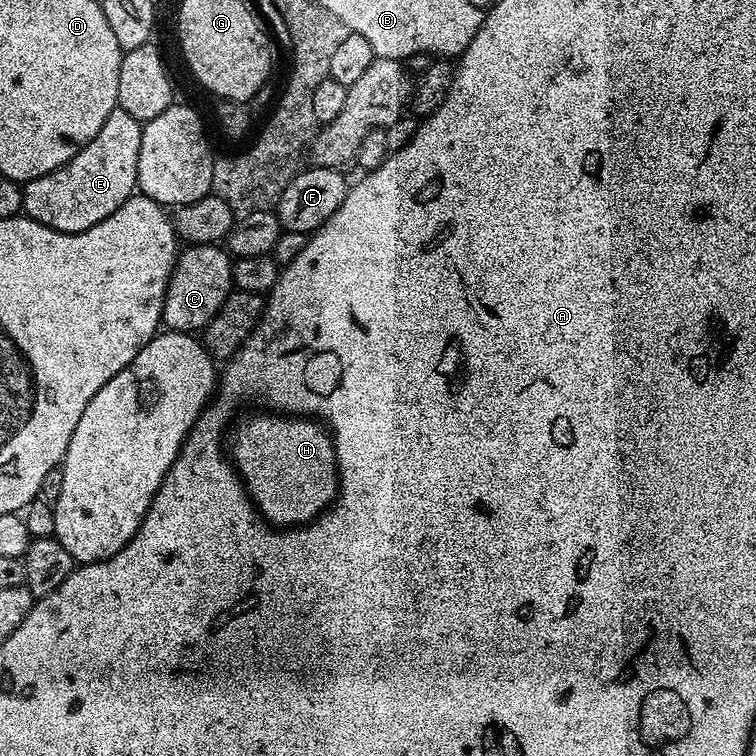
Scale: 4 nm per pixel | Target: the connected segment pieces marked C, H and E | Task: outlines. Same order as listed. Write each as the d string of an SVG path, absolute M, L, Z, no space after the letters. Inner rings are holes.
M215 243L193 244L184 249L177 255L176 265L172 267L172 279L168 281L168 293L164 299L162 324L165 329L174 332L196 334L220 313L221 306L234 290L232 282L234 260L223 247Z
M263 410L257 416L248 416L232 432L230 460L237 476L244 483L256 511L269 525L290 528L309 524L320 513L332 507L338 496L340 478L336 475L336 448L332 444L332 433L323 423L312 418L301 418L295 414L273 414Z
M116 107L110 118L106 118L102 130L98 130L98 134L94 134L94 138L86 142L86 146L82 146L82 150L78 150L68 164L23 185L23 215L59 232L85 232L90 230L90 226L98 226L98 222L110 218L110 214L114 214L114 210L118 210L118 206L122 206L122 202L126 202L137 191L138 150L142 150L141 121L136 120L134 114L126 114L126 110Z

